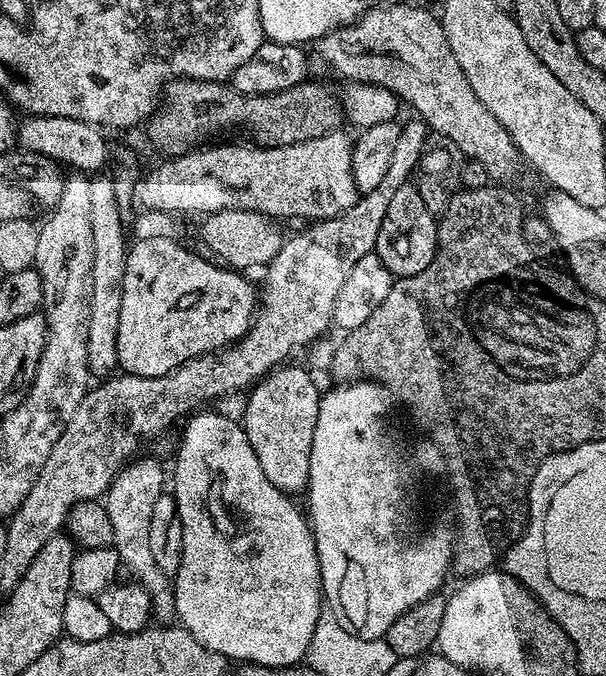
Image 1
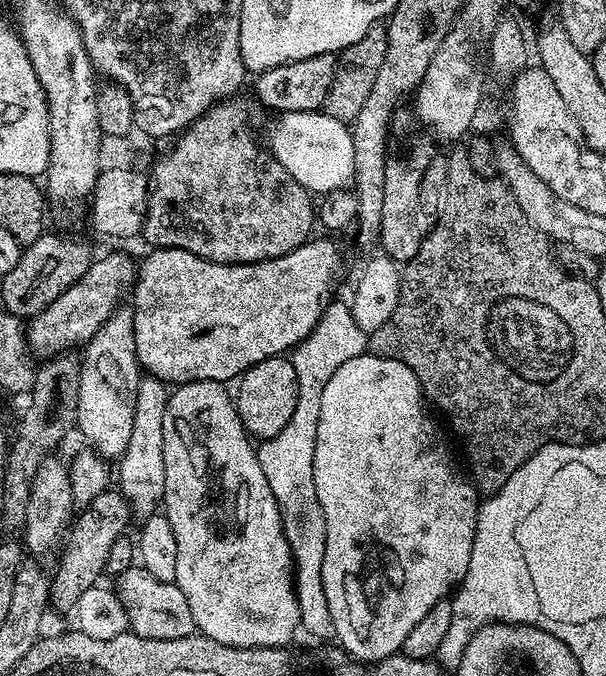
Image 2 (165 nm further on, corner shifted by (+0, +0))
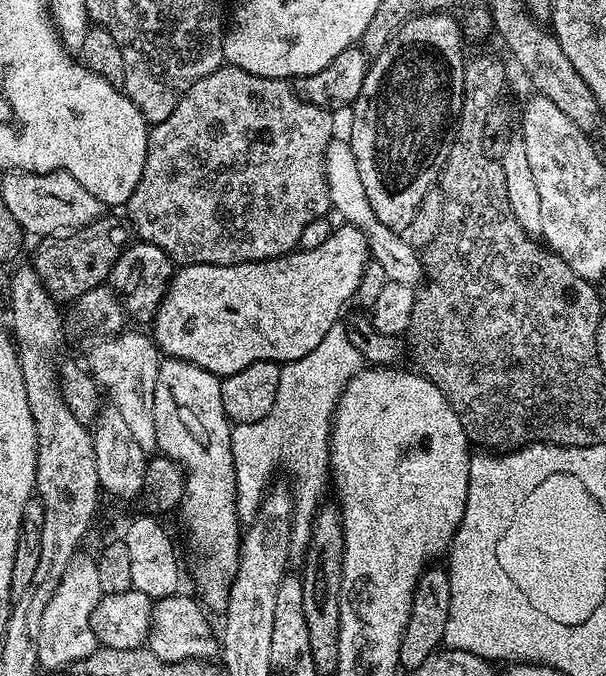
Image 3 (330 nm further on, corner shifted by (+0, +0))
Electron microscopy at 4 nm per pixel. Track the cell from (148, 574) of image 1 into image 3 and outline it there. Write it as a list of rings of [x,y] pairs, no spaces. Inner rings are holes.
[[[125,330],[119,336],[105,336],[95,341],[97,344],[88,352],[86,367],[96,383],[106,389],[111,407],[122,414],[122,422],[130,429],[130,434],[146,454],[157,451],[158,430],[154,430],[154,386],[158,380],[158,370],[162,353],[156,347],[151,335]]]

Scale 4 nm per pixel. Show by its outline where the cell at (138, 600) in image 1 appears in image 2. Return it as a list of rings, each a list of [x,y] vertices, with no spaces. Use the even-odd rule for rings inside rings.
[[[142,566],[128,568],[115,581],[114,591],[120,597],[126,610],[128,627],[136,636],[154,638],[155,640],[173,640],[186,638],[197,631],[194,614],[190,614],[190,602],[186,602],[186,594],[176,583],[158,582],[154,574],[150,574]]]

